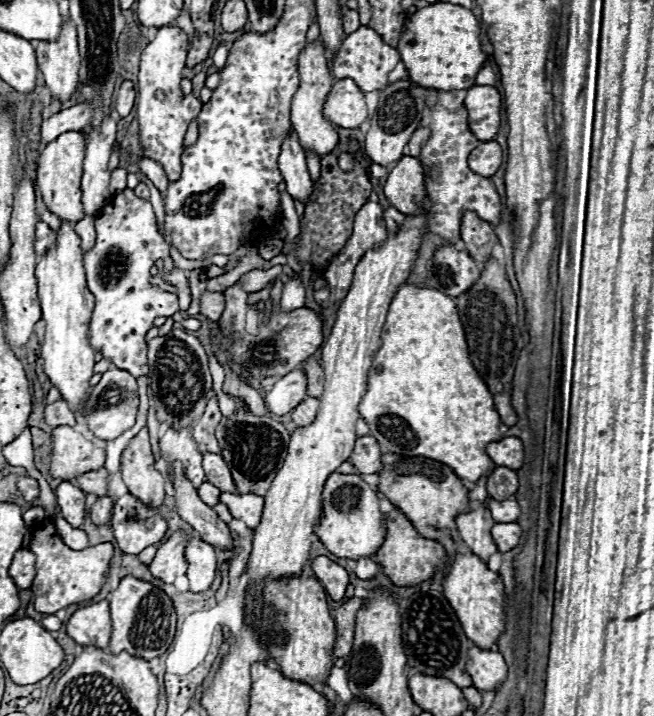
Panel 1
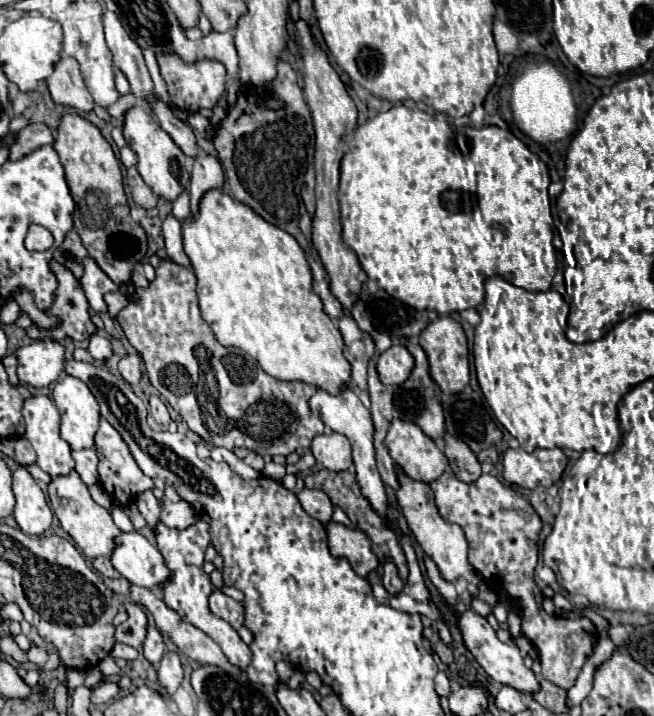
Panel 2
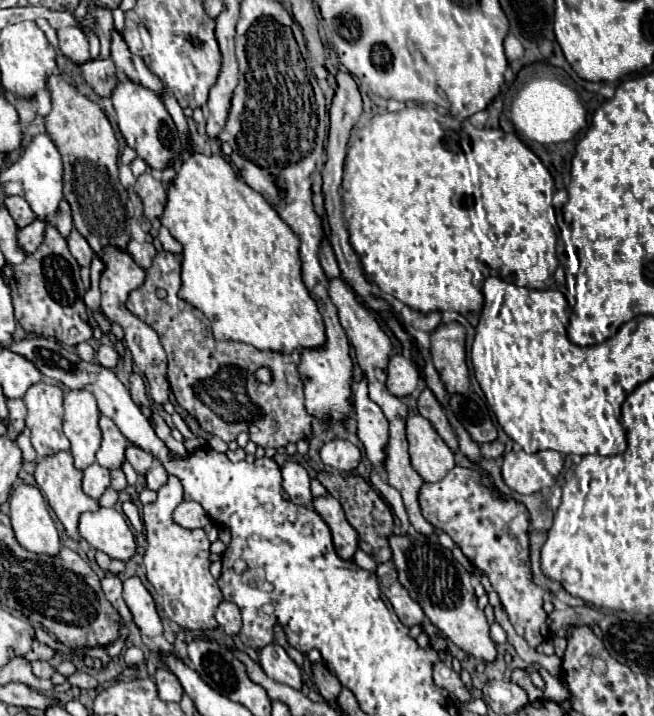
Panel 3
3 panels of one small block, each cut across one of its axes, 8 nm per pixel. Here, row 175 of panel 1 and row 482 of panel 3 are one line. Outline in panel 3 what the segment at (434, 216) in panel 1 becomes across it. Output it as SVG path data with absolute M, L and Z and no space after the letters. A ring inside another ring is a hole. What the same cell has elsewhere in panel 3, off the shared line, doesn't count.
M454 466L446 478L436 484L424 482L420 490L422 516L436 528L442 528L464 552L464 556L482 570L498 592L500 602L514 626L514 630L536 648L550 636L546 626L546 612L542 608L544 588L536 586L530 572L530 542L528 542L528 512L524 504L506 500L480 484L480 474L472 468Z

